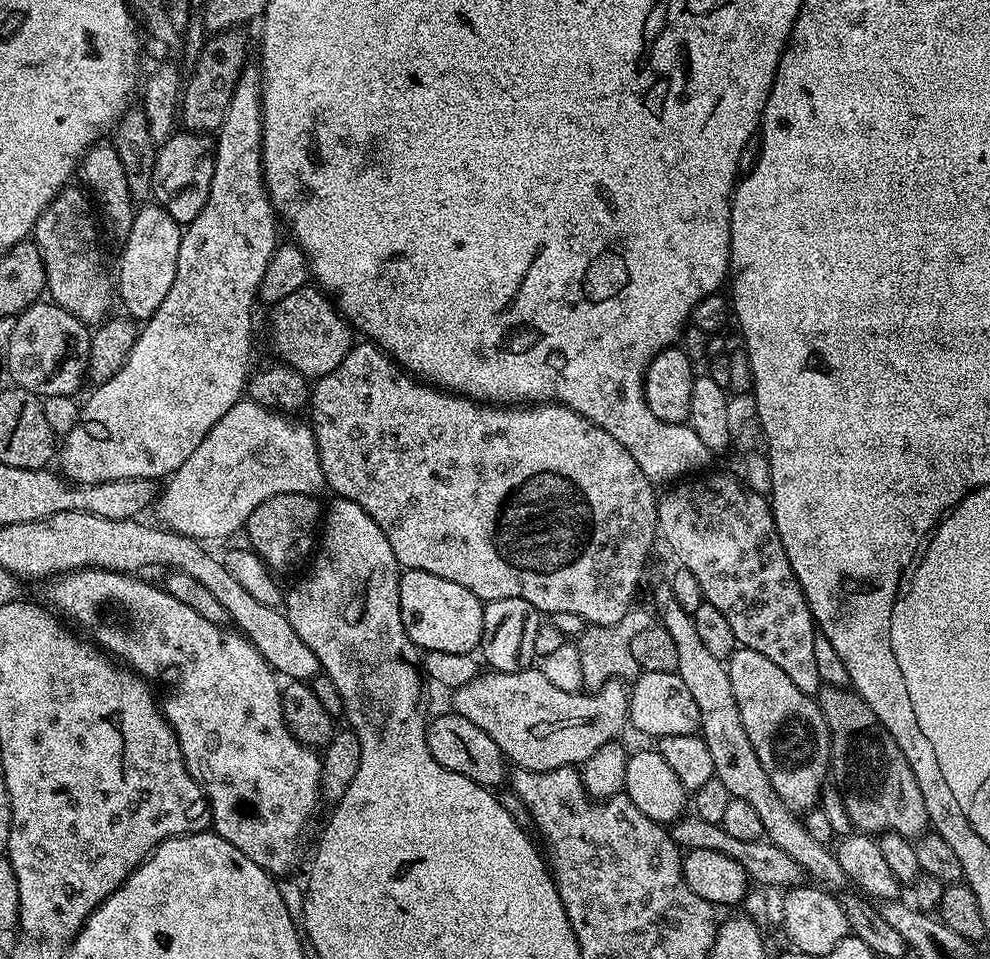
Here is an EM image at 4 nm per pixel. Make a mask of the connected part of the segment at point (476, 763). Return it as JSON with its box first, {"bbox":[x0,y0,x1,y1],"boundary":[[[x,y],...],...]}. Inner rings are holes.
{"bbox":[426,711,510,790],"boundary":[[[450,711],[444,716],[433,717],[426,728],[426,742],[438,766],[446,766],[446,770],[454,770],[454,774],[462,774],[489,790],[499,789],[499,784],[503,780],[505,783],[509,775],[510,764],[505,760],[498,742],[494,742],[490,734],[478,730],[470,718],[462,718],[457,712]]]}

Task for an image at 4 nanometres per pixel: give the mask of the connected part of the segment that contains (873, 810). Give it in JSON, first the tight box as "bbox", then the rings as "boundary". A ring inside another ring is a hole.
{"bbox":[818,687,929,838],"boundary":[[[821,687],[818,703],[828,723],[828,733],[832,739],[830,746],[830,780],[838,791],[846,806],[846,814],[850,814],[853,829],[864,834],[883,834],[893,832],[899,836],[919,838],[929,831],[928,811],[922,798],[922,790],[918,790],[918,782],[914,778],[914,770],[910,770],[910,762],[898,750],[898,742],[890,738],[886,726],[878,722],[874,710],[866,706],[864,699],[855,690],[848,688]]]}

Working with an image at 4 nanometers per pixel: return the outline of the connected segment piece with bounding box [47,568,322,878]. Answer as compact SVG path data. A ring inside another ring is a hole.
M78 568L57 575L51 581L53 584L48 588L49 602L47 601L47 603L69 625L77 624L81 628L81 630L79 629L81 633L89 632L92 635L90 637L91 643L97 649L103 650L109 657L119 661L125 669L131 670L135 675L147 681L149 685L158 689L158 707L178 738L178 746L182 750L186 770L192 775L194 782L200 788L203 799L208 801L210 824L216 835L221 836L226 842L230 842L230 846L238 846L238 850L242 850L242 854L246 854L246 858L250 858L250 862L254 862L259 868L266 870L269 876L281 878L280 876L295 870L296 863L300 860L300 843L304 840L304 831L307 830L308 823L311 822L312 815L316 812L316 807L322 804L322 789L320 786L321 753L317 749L302 744L298 738L294 738L294 734L286 726L282 714L282 702L280 701L281 681L276 673L272 671L272 667L262 658L262 654L258 654L258 650L244 635L224 624L215 624L206 618L202 618L202 614L198 614L198 610L186 606L186 602L178 602L178 598L170 598L170 594L165 592L163 587L156 585L155 588L154 585L147 584L144 580L136 579L140 578L127 572L107 572L105 568Z

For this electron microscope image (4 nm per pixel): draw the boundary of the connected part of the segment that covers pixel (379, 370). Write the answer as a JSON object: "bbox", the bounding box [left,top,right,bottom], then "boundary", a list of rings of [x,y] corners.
{"bbox":[310,342,658,626],"boundary":[[[371,342],[353,343],[339,366],[311,385],[311,408],[310,427],[316,439],[318,458],[322,462],[325,485],[329,489],[333,488],[337,497],[358,502],[358,506],[362,506],[362,510],[366,510],[366,514],[378,522],[401,569],[422,570],[426,574],[438,574],[438,578],[447,578],[449,582],[458,582],[458,586],[466,586],[466,590],[473,592],[481,602],[498,598],[522,598],[541,614],[551,614],[558,610],[578,614],[578,618],[582,618],[588,626],[610,626],[632,611],[632,599],[640,584],[644,563],[648,560],[652,543],[658,540],[658,492],[652,489],[655,488],[653,481],[642,474],[638,462],[630,458],[630,450],[626,450],[618,438],[610,438],[606,430],[582,418],[582,414],[570,410],[565,404],[549,402],[527,406],[497,406],[469,400],[467,396],[457,396],[454,392],[445,392],[401,370],[387,352]]]}

